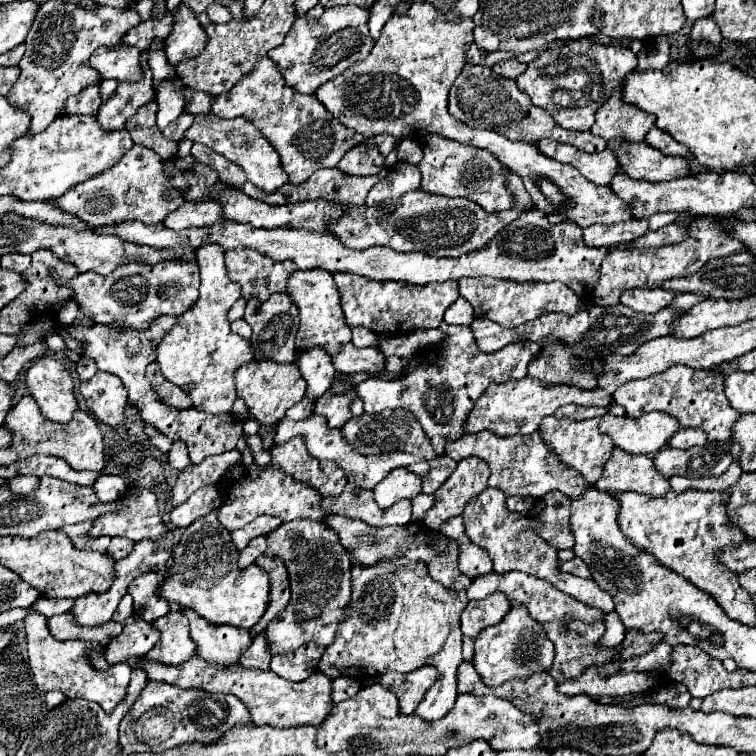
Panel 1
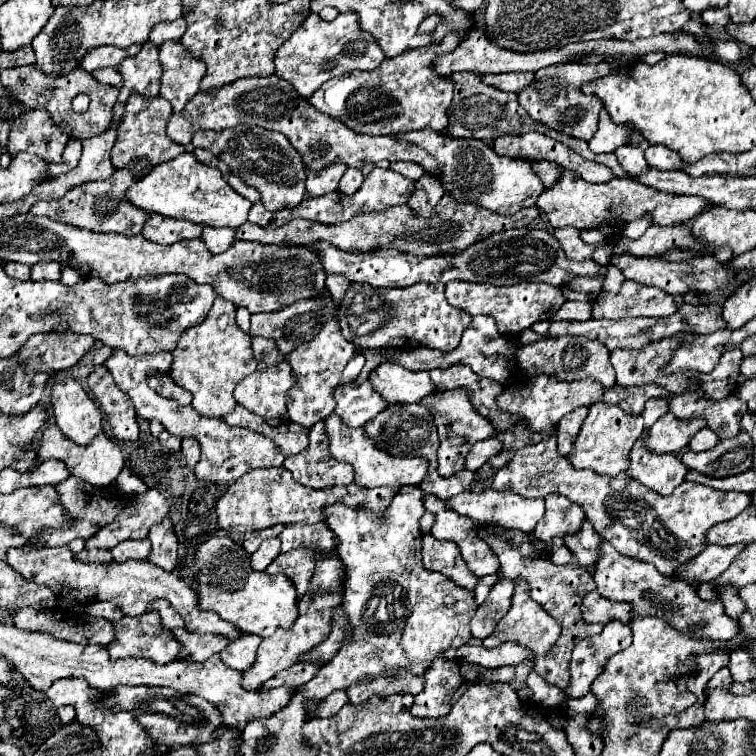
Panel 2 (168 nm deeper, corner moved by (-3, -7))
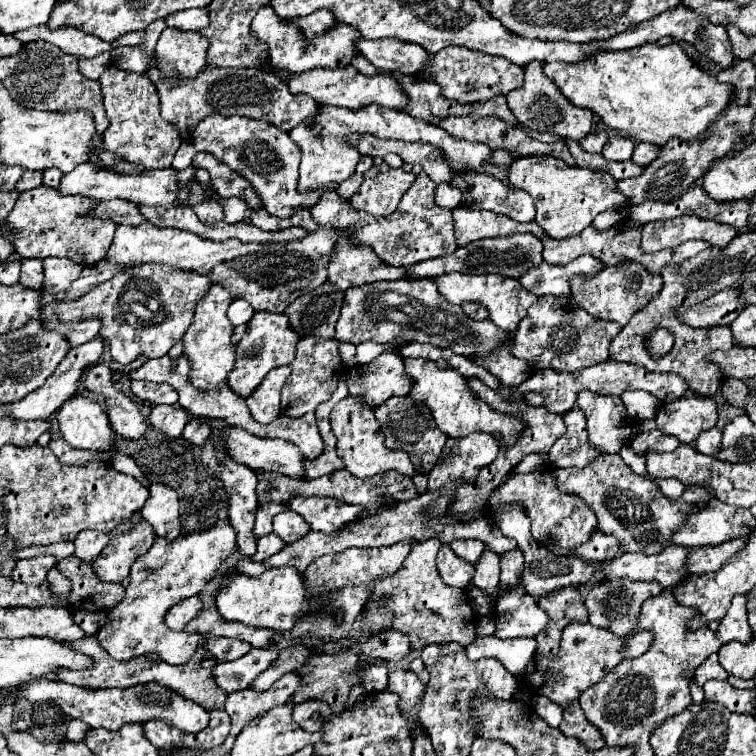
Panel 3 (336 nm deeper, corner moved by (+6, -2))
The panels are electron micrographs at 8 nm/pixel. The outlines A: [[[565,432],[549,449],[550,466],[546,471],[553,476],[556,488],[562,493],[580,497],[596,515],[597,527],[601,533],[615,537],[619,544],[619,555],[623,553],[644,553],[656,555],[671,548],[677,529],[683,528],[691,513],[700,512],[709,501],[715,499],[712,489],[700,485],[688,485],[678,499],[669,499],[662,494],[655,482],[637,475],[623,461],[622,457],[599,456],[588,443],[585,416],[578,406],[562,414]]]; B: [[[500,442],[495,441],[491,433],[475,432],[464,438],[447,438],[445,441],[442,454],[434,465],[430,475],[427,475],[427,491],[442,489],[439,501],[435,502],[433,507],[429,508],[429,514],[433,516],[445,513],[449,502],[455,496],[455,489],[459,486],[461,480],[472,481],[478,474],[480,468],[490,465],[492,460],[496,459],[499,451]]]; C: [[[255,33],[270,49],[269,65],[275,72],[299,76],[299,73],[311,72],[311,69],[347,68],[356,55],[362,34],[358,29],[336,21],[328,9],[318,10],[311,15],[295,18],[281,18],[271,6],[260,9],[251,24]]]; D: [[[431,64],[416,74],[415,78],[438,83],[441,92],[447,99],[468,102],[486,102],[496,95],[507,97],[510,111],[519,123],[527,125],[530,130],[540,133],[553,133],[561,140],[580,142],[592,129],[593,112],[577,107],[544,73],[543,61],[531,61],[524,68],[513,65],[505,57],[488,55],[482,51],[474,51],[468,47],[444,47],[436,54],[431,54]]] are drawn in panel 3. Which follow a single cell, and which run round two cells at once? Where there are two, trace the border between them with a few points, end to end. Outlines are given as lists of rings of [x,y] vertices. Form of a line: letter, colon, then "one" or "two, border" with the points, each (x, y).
A: two, border (596, 456), (583, 466), (549, 466)
B: one
C: two, border (295, 20), (294, 22), (308, 36), (314, 36), (330, 25), (337, 23)
D: two, border (523, 68), (522, 83), (505, 96)

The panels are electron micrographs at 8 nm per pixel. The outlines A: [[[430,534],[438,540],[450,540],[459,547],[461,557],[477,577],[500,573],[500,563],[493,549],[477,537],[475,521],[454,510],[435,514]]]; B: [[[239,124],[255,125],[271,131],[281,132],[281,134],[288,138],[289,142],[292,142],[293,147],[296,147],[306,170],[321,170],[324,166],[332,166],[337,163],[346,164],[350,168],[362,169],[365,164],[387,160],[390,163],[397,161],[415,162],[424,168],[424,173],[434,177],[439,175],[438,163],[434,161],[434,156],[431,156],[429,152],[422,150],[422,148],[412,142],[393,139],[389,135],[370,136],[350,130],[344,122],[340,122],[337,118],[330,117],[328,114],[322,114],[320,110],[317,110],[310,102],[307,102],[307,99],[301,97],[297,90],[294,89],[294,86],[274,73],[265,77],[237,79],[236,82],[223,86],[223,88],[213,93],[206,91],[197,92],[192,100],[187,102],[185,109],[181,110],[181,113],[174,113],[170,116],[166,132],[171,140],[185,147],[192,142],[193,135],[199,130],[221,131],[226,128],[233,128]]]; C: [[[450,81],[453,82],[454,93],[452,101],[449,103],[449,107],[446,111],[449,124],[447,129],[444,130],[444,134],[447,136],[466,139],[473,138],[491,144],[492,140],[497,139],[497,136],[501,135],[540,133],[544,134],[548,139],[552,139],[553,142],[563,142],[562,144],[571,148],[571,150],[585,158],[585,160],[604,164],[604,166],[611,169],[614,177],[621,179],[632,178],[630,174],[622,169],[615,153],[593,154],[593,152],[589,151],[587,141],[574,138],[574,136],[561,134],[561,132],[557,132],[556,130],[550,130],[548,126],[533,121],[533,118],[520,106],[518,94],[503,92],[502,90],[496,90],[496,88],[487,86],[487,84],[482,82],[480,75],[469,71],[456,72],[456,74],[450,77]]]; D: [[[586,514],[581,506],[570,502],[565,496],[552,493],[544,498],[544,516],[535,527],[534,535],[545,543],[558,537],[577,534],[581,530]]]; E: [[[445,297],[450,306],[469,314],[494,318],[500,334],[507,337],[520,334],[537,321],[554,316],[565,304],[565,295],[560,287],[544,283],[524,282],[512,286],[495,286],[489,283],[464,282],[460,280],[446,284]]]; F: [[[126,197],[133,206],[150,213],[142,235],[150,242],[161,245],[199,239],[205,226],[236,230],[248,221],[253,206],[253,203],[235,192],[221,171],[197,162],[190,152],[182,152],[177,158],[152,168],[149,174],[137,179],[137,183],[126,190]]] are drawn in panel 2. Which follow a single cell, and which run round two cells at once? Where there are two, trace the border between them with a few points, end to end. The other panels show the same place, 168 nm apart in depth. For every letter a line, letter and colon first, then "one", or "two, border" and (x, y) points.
A: one
B: one
C: one
D: one
E: one
F: two, border (150, 213), (154, 212), (162, 216), (185, 219), (204, 226)

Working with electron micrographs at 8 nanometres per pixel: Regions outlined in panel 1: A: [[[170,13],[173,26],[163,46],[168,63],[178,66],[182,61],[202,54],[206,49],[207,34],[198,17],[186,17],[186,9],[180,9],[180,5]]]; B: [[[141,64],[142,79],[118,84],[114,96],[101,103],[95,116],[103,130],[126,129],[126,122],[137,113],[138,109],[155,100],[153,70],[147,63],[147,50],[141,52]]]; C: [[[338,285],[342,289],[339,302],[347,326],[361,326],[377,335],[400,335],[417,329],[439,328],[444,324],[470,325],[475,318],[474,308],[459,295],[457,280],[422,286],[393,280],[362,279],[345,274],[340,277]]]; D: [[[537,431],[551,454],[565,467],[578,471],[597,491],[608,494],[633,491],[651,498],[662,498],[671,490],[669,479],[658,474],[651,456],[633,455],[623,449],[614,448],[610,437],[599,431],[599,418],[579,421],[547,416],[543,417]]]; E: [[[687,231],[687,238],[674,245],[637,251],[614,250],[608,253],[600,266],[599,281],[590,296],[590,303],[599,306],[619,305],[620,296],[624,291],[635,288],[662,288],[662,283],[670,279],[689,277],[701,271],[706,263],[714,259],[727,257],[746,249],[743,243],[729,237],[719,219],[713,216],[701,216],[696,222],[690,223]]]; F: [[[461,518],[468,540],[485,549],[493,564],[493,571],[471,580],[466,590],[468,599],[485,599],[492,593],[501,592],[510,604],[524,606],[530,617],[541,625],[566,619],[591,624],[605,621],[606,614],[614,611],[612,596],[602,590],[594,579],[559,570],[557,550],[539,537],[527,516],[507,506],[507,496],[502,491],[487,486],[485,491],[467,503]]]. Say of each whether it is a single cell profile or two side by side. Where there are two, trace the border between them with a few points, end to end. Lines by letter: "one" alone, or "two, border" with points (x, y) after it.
A: one
B: one
C: two, border (460, 296), (444, 311), (442, 316), (444, 323)
D: two, border (615, 448), (605, 461), (601, 473), (593, 483), (593, 486)
E: one
F: two, border (493, 571), (503, 573), (515, 569), (543, 578), (573, 598), (606, 613)

